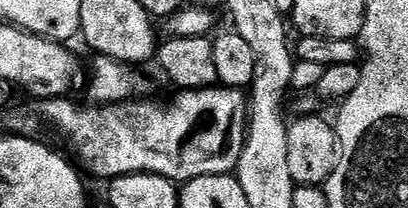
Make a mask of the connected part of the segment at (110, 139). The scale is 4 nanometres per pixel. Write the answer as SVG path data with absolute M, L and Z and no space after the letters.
M215 86L213 88L195 88L193 90L182 90L177 93L175 100L170 100L167 104L153 104L150 98L138 98L133 102L123 102L120 104L104 104L101 106L89 106L85 108L82 104L73 104L73 99L64 96L55 96L52 100L41 101L37 105L38 112L42 115L42 120L50 128L58 131L58 136L78 155L77 163L83 169L87 168L94 176L99 176L103 182L115 180L117 176L135 176L138 172L147 172L153 176L163 176L166 180L175 182L185 182L204 178L205 176L229 176L237 169L240 162L242 147L246 145L246 127L248 124L248 100L245 95L237 88L228 88L225 86Z

